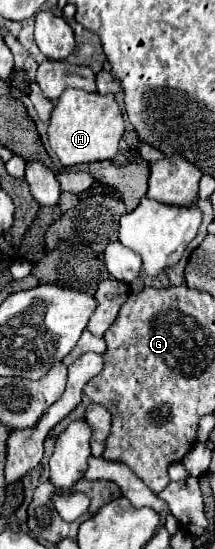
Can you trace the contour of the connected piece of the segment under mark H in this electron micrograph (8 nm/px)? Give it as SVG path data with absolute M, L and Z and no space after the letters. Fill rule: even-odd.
M67 88L55 104L49 120L47 142L61 166L77 166L83 162L103 162L113 160L119 152L119 140L125 132L123 114L113 96L89 94L77 88Z

